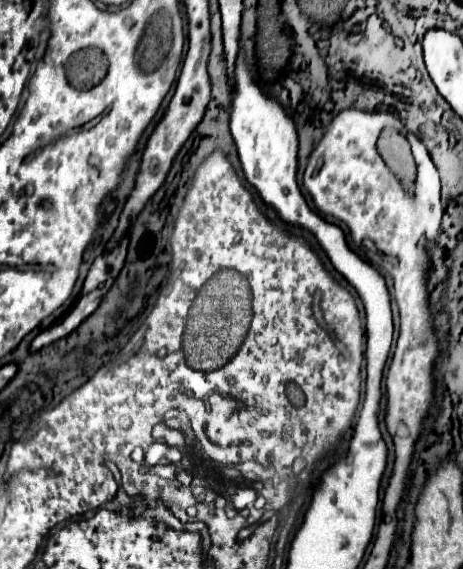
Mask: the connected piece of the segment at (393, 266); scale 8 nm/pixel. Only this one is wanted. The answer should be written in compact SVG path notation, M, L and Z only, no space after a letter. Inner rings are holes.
M358 109L340 111L324 129L320 143L314 147L312 165L304 175L304 187L310 193L316 209L332 215L348 225L352 241L362 247L372 265L382 265L394 279L394 299L400 309L400 337L386 375L386 429L394 441L394 469L384 489L384 513L394 519L402 499L404 479L412 459L414 443L422 429L422 419L428 415L434 399L434 359L438 357L438 341L432 329L432 313L426 291L428 247L438 237L442 225L440 177L424 143L404 129L392 113L366 113ZM384 127L394 127L406 135L416 161L416 179L412 187L402 185L384 165L376 151L376 139ZM394 511L394 513L388 513Z

